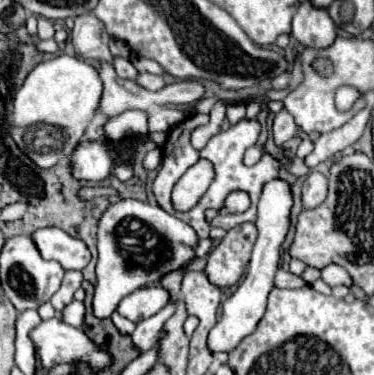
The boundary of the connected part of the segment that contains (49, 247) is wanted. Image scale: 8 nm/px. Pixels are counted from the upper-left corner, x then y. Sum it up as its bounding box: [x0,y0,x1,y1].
[33,228,91,270]

